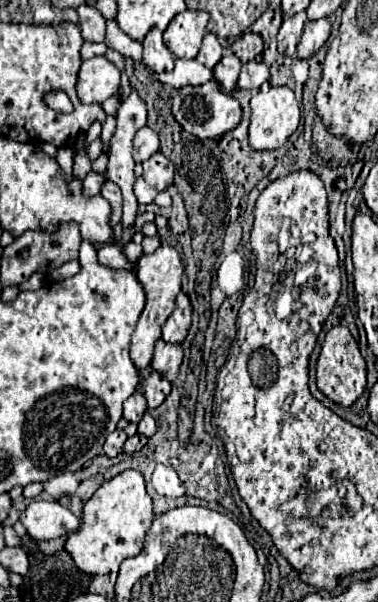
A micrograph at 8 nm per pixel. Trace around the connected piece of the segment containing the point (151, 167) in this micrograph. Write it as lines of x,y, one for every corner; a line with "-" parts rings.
163,153
151,155
143,163
143,179
157,191
167,189
173,183
173,163

